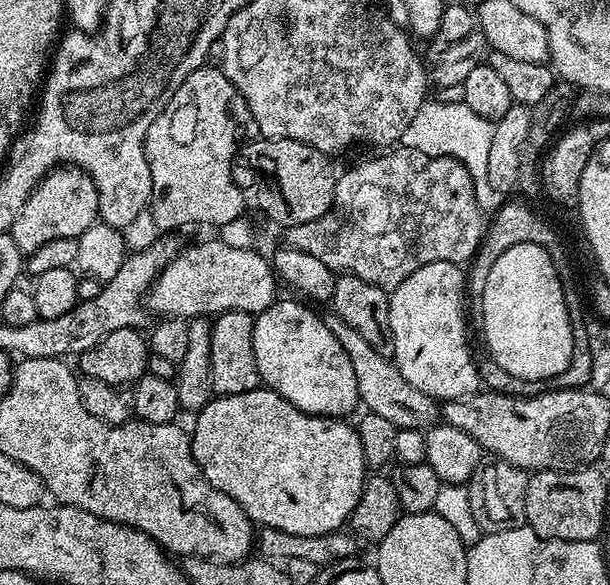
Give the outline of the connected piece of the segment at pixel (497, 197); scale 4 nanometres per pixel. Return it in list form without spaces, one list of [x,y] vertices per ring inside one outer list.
[[[432,99],[425,102],[422,109],[415,114],[400,143],[401,146],[426,153],[427,156],[450,156],[459,161],[471,175],[476,203],[481,211],[494,213],[504,202],[504,196],[491,188],[487,176],[487,154],[490,153],[492,136],[493,122],[471,112],[464,102],[450,103]]]

